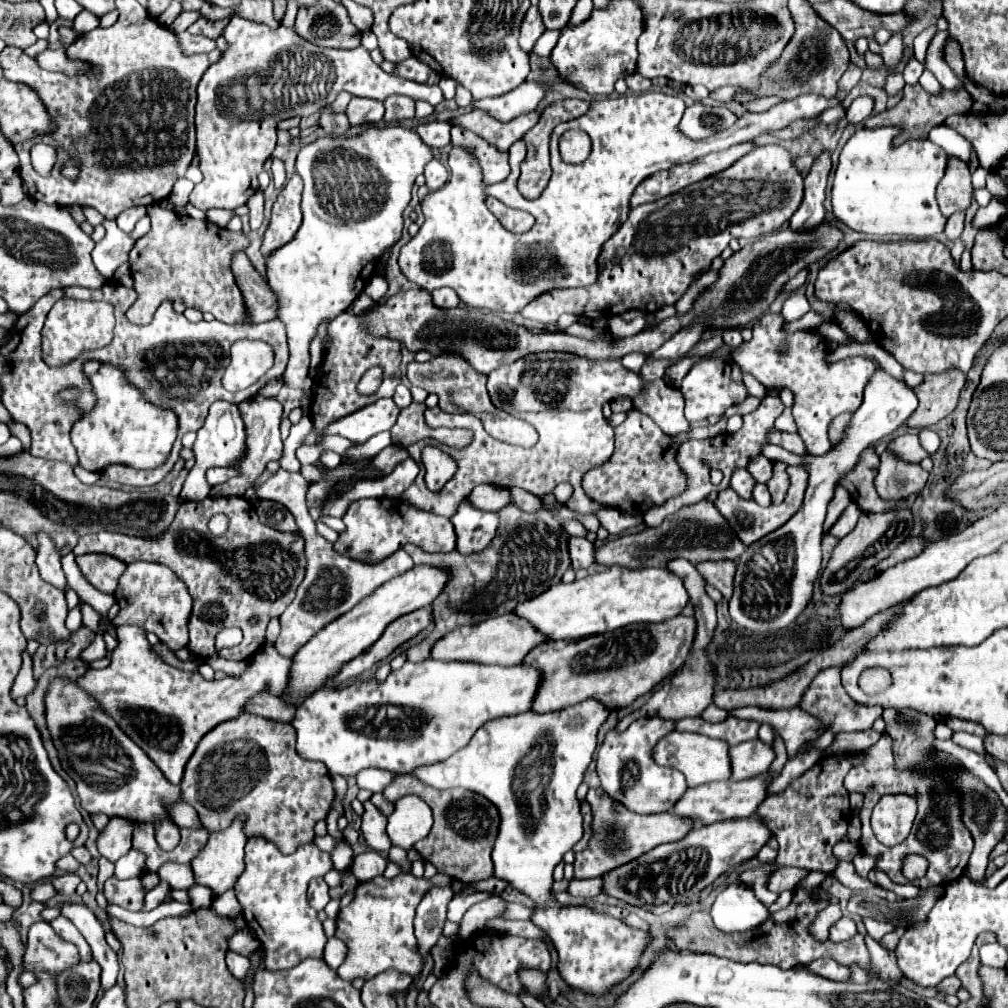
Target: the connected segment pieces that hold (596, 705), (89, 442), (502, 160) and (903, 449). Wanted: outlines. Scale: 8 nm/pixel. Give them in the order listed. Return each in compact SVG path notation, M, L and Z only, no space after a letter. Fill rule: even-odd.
M586 699L572 707L552 711L552 713L534 713L526 711L522 715L498 717L488 721L478 729L478 733L470 739L466 747L462 747L454 757L430 765L426 769L416 769L412 775L426 781L436 789L462 787L474 793L484 795L492 801L502 813L498 841L494 843L492 861L496 869L496 877L506 879L514 889L522 891L534 901L534 917L532 923L548 933L558 951L558 971L562 979L576 989L586 993L606 993L610 985L622 981L632 973L638 965L642 949L648 945L650 935L624 925L620 919L614 919L604 913L596 913L594 909L580 905L560 905L552 899L552 871L562 861L564 853L570 851L582 839L582 815L580 803L576 799L576 789L584 779L584 773L592 761L592 753L596 749L596 735L600 725L608 719L610 709L598 699Z
M102 363L100 369L88 377L88 381L90 381L92 393L96 397L94 407L90 411L84 411L80 415L80 419L76 419L70 429L70 437L72 437L72 443L78 451L80 465L88 471L102 471L106 465L114 465L114 463L128 465L134 469L156 469L156 467L164 465L170 451L172 451L172 445L176 441L176 433L178 433L176 413L172 409L166 409L166 407L146 401L142 397L142 391L134 383L126 381L120 367Z
M452 129L452 145L470 145L474 149L474 157L478 157L486 183L504 181L510 175L510 163L508 163L508 151L500 151L496 145L484 141L480 135L466 131L466 129Z
M910 433L910 435L896 437L896 439L890 443L888 449L892 449L894 453L898 453L900 457L906 457L906 461L918 461L918 463L920 463L922 459L930 457L930 453L922 449L920 439L918 439L916 433L914 433L914 435Z

